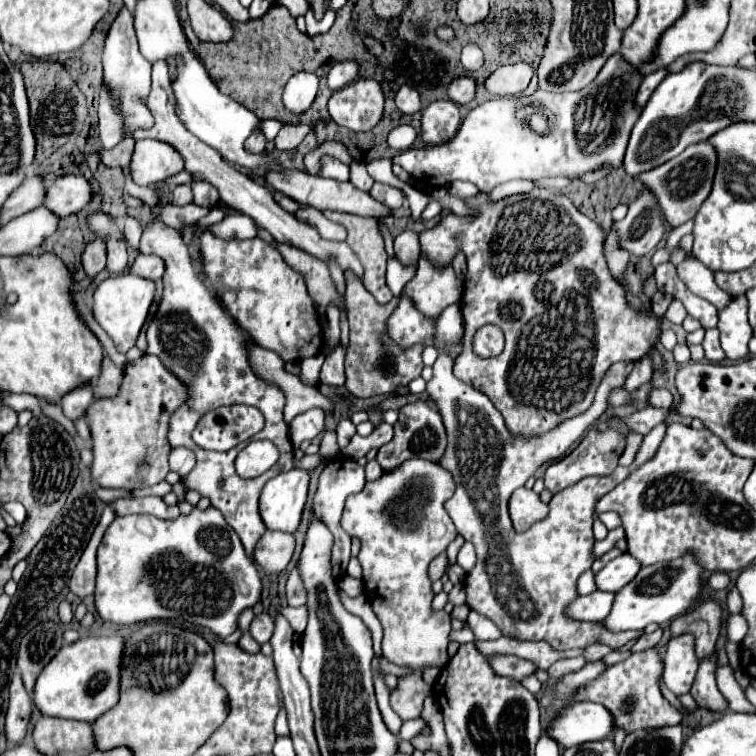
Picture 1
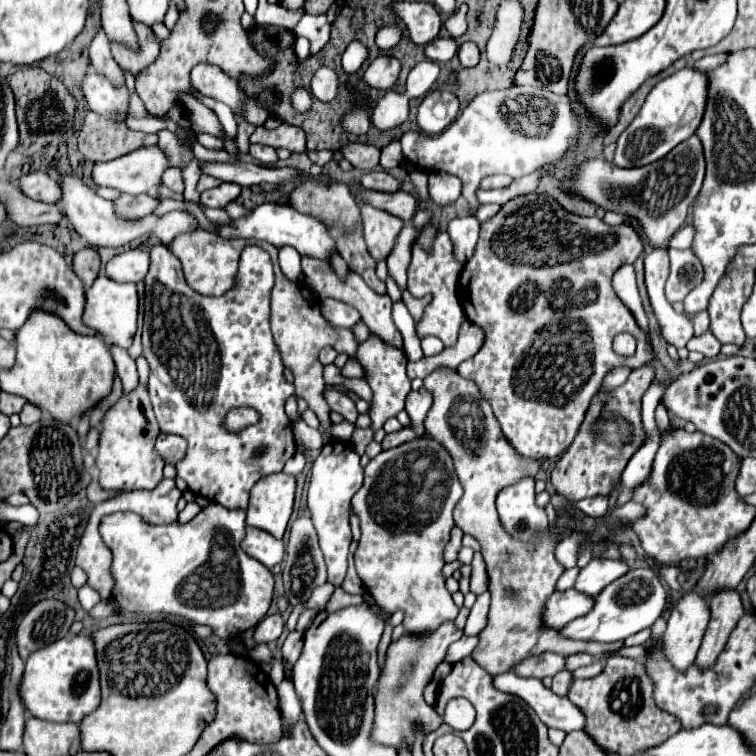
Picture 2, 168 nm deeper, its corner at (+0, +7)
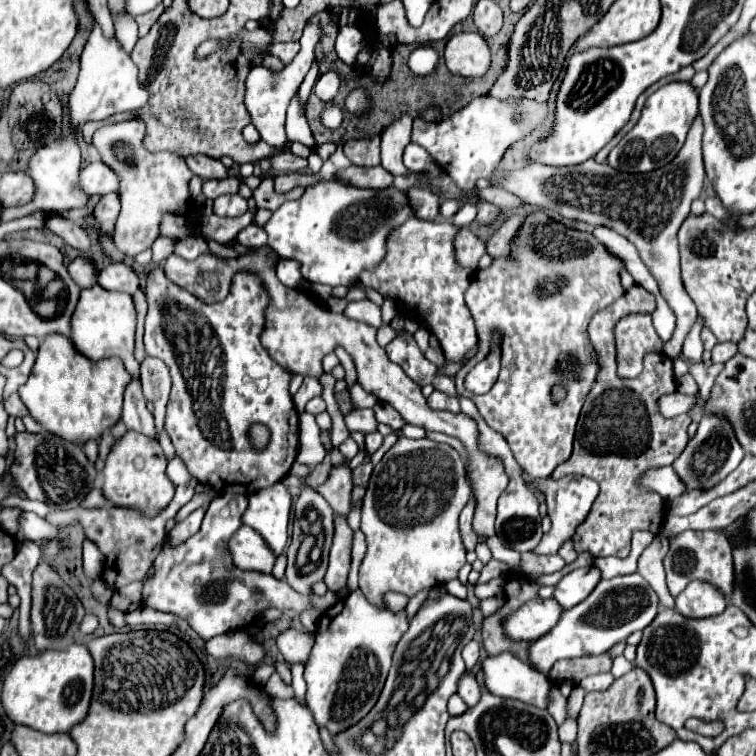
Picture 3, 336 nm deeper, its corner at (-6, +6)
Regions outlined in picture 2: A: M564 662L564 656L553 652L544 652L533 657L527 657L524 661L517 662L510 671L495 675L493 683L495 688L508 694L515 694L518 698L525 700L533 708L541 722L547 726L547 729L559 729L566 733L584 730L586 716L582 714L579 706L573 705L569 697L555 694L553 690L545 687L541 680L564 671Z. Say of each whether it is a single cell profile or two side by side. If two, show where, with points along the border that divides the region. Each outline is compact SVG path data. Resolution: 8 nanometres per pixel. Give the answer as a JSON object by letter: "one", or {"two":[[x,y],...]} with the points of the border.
{"A":{"two":[[510,670],[519,676],[532,676],[540,679]]}}

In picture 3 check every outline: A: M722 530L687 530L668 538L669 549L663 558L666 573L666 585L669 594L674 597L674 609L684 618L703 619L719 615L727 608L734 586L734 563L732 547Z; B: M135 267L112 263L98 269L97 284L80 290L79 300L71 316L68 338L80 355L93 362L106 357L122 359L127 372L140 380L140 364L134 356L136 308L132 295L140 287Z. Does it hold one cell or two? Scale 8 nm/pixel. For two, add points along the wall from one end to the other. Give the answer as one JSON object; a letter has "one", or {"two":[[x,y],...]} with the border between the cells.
{"A":{"two":[[676,597],[691,580],[702,579],[714,585],[728,599]]},"B":{"two":[[96,284],[107,290],[124,291],[131,295]]}}

